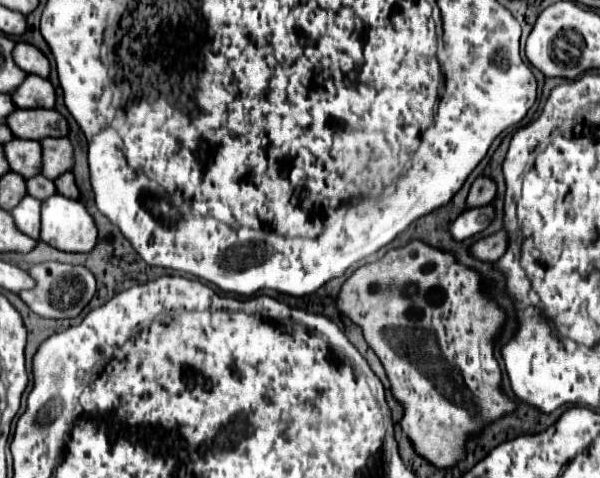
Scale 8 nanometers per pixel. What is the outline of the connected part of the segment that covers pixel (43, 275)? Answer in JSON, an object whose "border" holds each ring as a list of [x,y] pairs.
{"border":[[[41,263],[29,269],[31,277],[35,277],[37,287],[31,291],[23,291],[19,297],[31,307],[39,317],[49,319],[73,319],[77,317],[95,295],[95,277],[89,269],[81,265],[63,265],[63,263]]]}

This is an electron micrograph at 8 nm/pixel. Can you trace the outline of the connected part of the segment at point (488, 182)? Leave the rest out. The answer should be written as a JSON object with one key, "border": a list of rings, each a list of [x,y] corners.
{"border":[[[477,177],[471,191],[469,191],[469,197],[467,197],[467,207],[481,207],[481,205],[487,205],[495,199],[495,193],[497,193],[497,185],[491,177]]]}

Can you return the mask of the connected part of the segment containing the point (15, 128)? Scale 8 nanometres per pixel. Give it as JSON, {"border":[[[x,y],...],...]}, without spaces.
{"border":[[[17,109],[7,117],[7,125],[19,139],[67,137],[67,119],[55,109]]]}

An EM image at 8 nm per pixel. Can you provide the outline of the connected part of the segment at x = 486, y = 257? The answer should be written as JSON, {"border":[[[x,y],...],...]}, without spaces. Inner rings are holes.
{"border":[[[499,231],[485,239],[479,239],[471,247],[473,257],[477,257],[481,261],[497,261],[497,259],[501,259],[501,255],[505,251],[507,251],[507,231]]]}

